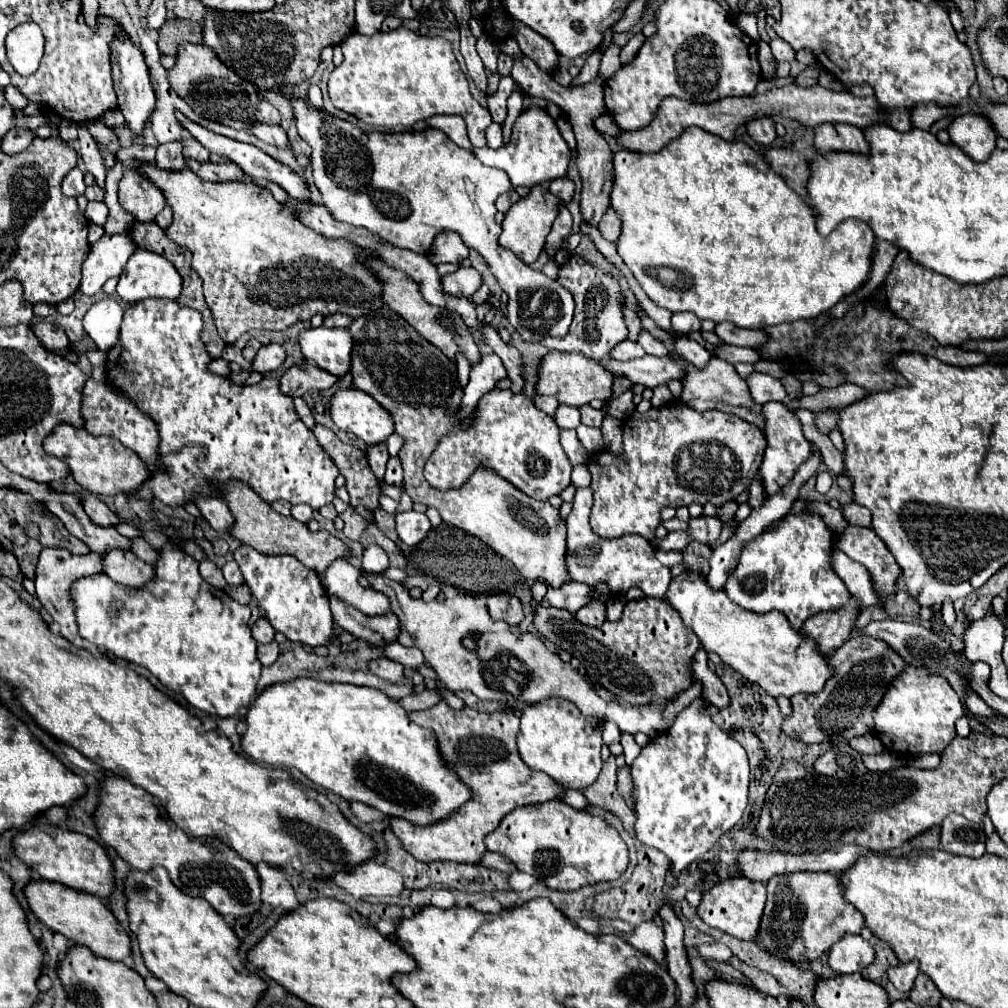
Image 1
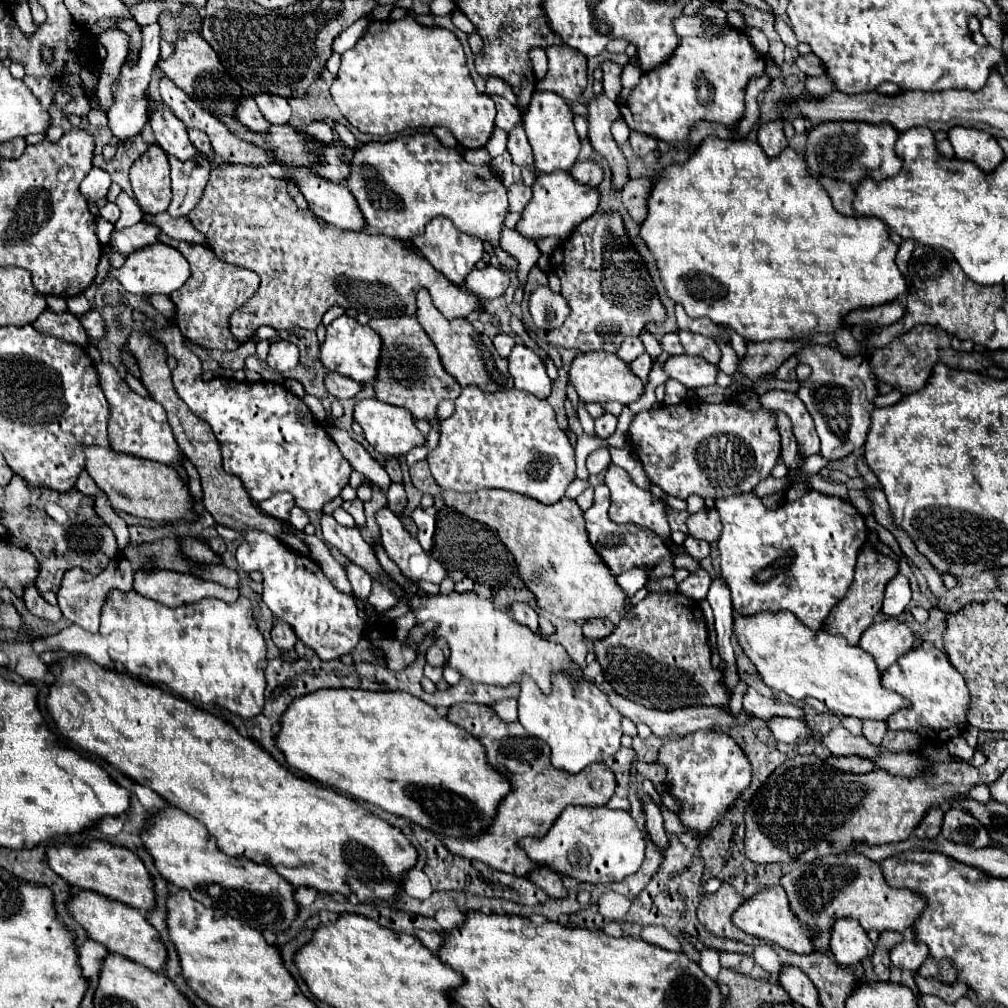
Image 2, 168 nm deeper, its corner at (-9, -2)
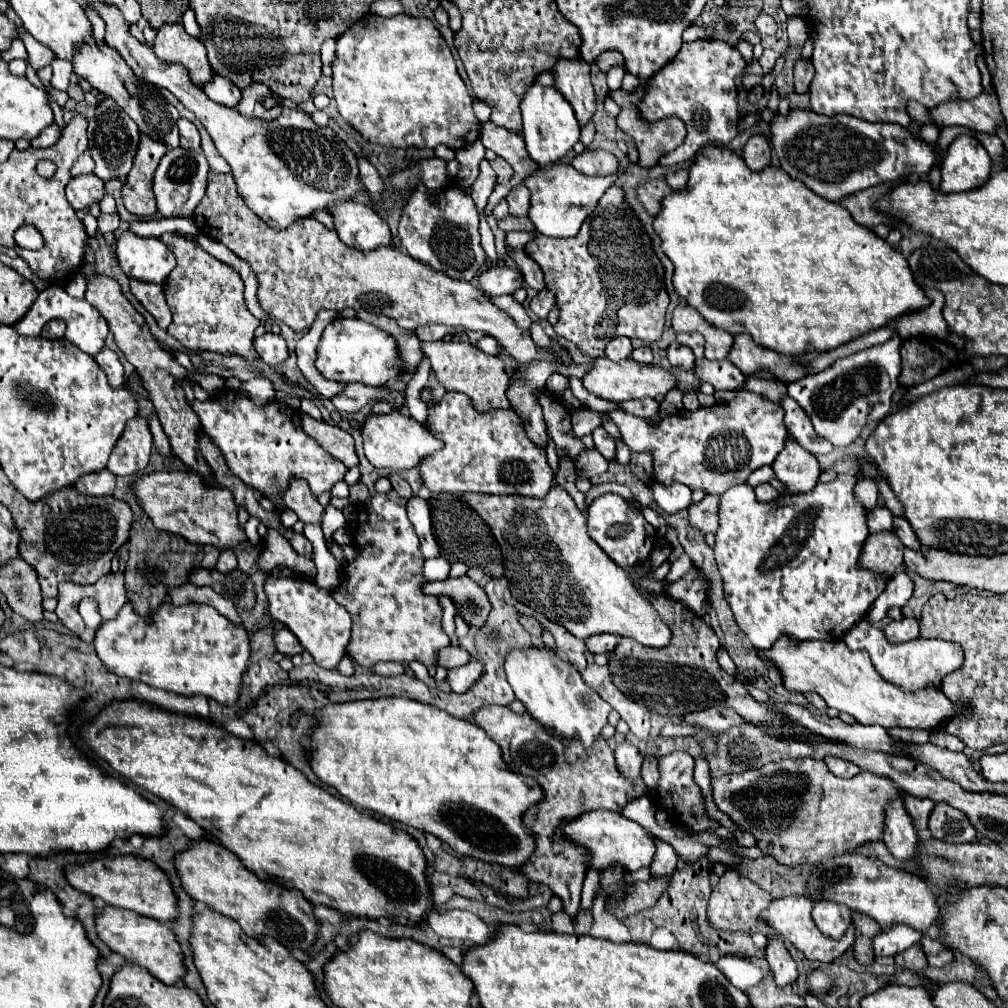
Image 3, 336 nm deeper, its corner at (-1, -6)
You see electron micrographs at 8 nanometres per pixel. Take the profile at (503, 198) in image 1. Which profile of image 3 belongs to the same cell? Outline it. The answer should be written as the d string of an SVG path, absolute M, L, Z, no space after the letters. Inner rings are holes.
M525 184L515 186L509 194L507 194L507 202L509 202L509 212L513 216L527 216L529 212L529 190L525 188Z

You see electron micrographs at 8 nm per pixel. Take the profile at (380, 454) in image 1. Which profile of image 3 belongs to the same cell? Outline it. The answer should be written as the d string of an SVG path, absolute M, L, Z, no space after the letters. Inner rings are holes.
M393 472L391 476L389 476L389 480L391 480L391 484L393 484L393 488L399 492L399 496L401 498L405 498L405 500L409 500L409 498L413 498L415 494L411 492L411 486L397 474L397 472Z

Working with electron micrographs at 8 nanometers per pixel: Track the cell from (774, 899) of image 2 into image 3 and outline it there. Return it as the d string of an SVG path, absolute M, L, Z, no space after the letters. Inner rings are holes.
M787 896L787 898L779 898L779 900L773 900L771 906L763 912L763 918L767 920L769 926L773 926L777 930L777 934L785 940L789 940L791 944L797 946L797 950L801 950L807 960L819 960L819 962L833 962L837 958L841 958L849 946L853 944L855 940L855 930L853 926L847 928L845 936L841 940L833 940L829 936L825 936L815 924L813 924L813 918L811 918L811 902L803 896Z

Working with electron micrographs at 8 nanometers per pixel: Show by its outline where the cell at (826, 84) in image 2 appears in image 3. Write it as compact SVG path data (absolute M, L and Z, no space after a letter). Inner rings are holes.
M799 58L799 60L795 62L795 92L805 94L805 92L809 90L811 80L813 80L813 74L815 74L815 70L813 70L811 60Z

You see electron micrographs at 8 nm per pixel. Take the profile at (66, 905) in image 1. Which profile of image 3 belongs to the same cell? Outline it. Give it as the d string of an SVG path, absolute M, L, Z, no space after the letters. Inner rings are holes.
M105 906L101 914L97 914L97 934L113 952L147 968L163 984L177 984L187 974L187 968L183 964L185 960L183 950L169 924L163 924L153 918L145 918L133 910Z

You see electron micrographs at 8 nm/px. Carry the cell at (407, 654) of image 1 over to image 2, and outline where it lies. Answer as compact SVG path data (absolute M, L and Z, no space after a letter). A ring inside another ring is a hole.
M431 646L427 650L427 654L425 654L425 660L431 666L443 666L445 664L445 654L443 654L443 650L439 646Z

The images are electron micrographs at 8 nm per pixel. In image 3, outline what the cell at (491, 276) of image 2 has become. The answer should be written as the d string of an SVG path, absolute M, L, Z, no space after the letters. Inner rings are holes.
M497 266L479 276L481 290L489 296L501 296L501 294L513 294L517 288L523 286L523 276L517 268L509 266Z

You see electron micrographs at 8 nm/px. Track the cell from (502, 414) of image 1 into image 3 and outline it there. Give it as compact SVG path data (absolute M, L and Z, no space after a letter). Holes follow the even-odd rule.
M445 392L445 396L429 408L429 432L445 442L445 448L425 458L419 466L423 484L433 492L481 492L481 494L523 494L541 498L553 486L553 472L543 450L539 450L525 434L521 418L509 410L479 414L473 410L469 396Z

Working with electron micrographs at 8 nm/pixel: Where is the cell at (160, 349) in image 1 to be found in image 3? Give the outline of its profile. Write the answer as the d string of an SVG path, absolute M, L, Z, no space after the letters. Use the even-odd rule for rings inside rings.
M223 388L215 400L193 402L193 410L201 420L205 434L221 448L229 470L239 476L245 484L259 492L283 494L293 476L305 478L315 496L339 480L343 480L347 468L341 460L329 456L313 438L309 438L301 428L299 412L283 404L271 402L267 406L253 404L245 394Z

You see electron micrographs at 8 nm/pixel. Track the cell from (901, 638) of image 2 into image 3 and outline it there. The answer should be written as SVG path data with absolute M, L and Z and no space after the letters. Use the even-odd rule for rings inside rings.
M903 618L903 620L893 620L891 624L885 626L885 634L889 642L901 644L905 640L913 640L919 636L919 622L915 618Z

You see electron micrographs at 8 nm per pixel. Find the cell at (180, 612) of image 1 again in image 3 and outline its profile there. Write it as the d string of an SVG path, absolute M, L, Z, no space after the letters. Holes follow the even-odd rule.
M127 602L115 620L107 620L97 628L95 650L103 666L117 676L183 696L205 694L223 706L233 706L251 656L251 642L243 626L231 624L207 604L171 608L165 602L153 622L145 624Z

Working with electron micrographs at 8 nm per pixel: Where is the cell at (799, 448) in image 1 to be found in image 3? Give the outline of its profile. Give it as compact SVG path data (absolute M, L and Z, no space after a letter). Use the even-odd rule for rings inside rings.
M785 396L781 402L783 410L785 410L785 426L789 428L789 434L811 454L827 454L833 450L833 446L827 440L821 440L821 436L817 436L817 432L813 432L813 424L809 424L809 418L805 416L805 412L801 412L801 406Z

